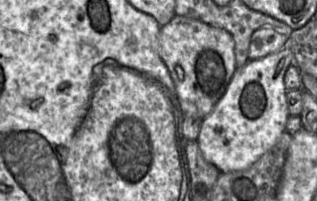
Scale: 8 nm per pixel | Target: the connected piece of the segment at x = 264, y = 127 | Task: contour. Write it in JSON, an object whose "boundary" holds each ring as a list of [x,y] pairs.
{"boundary":[[[289,46],[265,57],[249,60],[242,68],[237,68],[224,95],[212,112],[203,119],[197,142],[206,161],[216,166],[221,173],[242,171],[250,168],[278,142],[286,131],[288,113],[284,76],[294,64],[294,56]]]}

